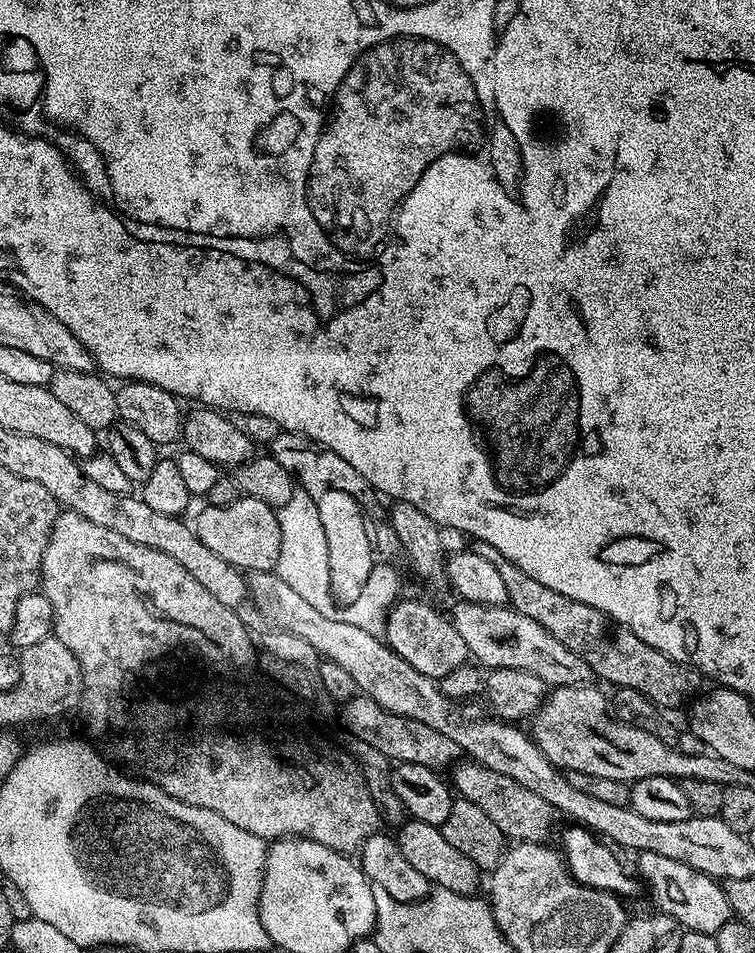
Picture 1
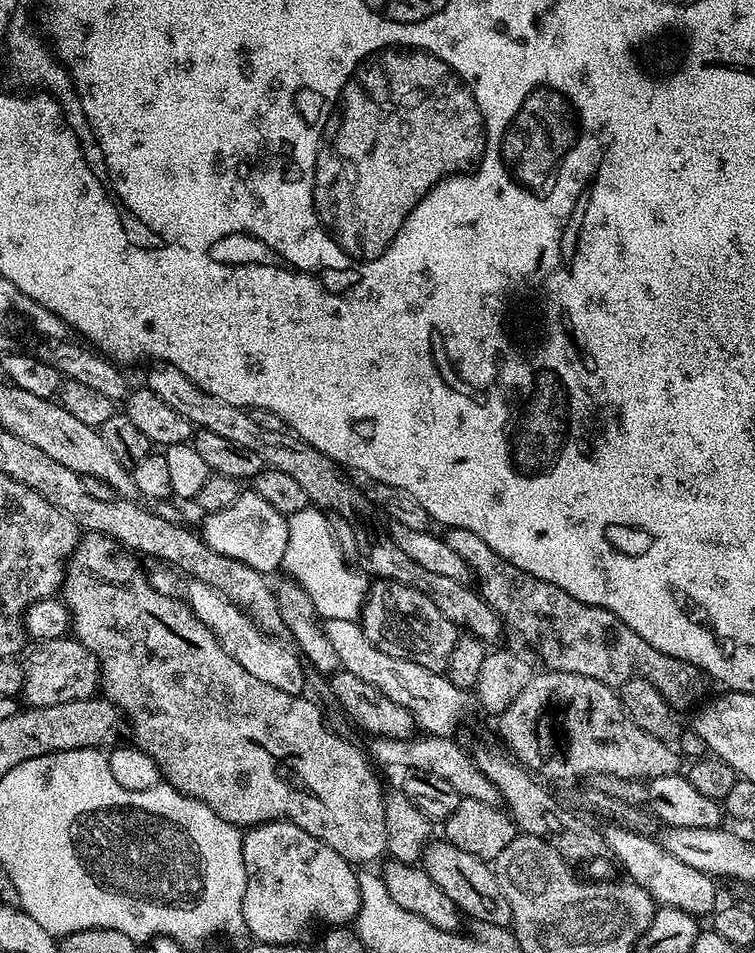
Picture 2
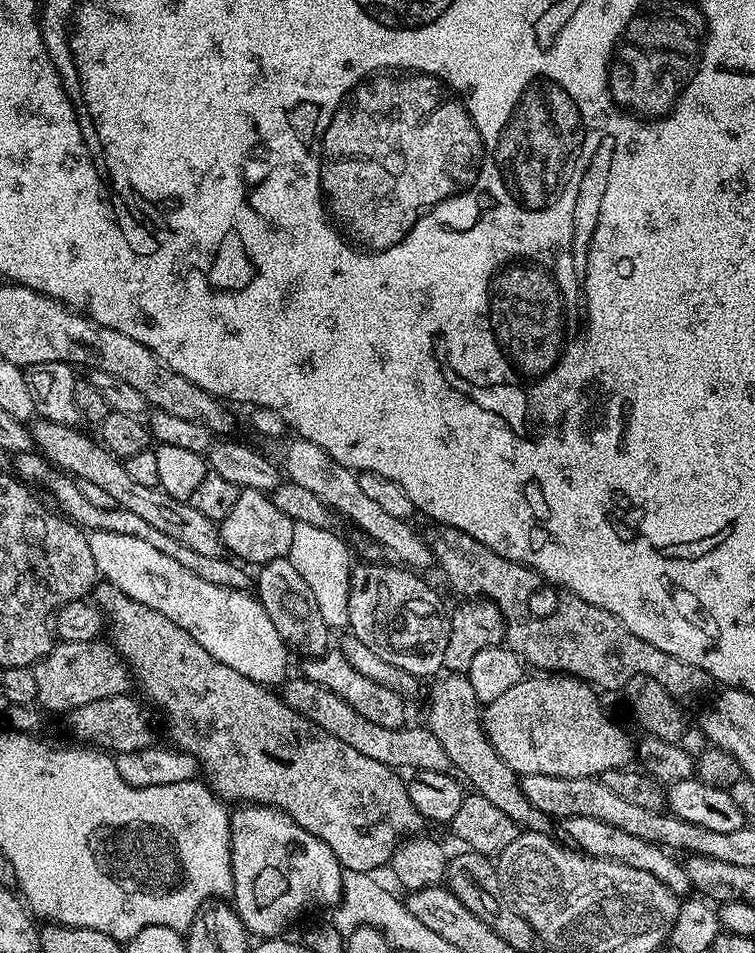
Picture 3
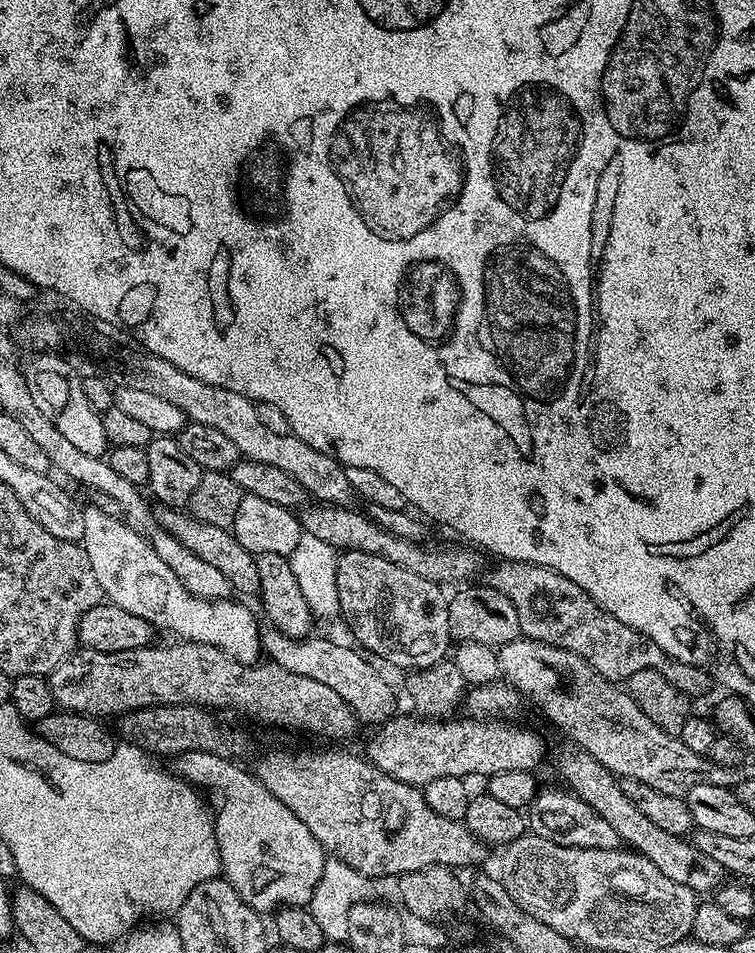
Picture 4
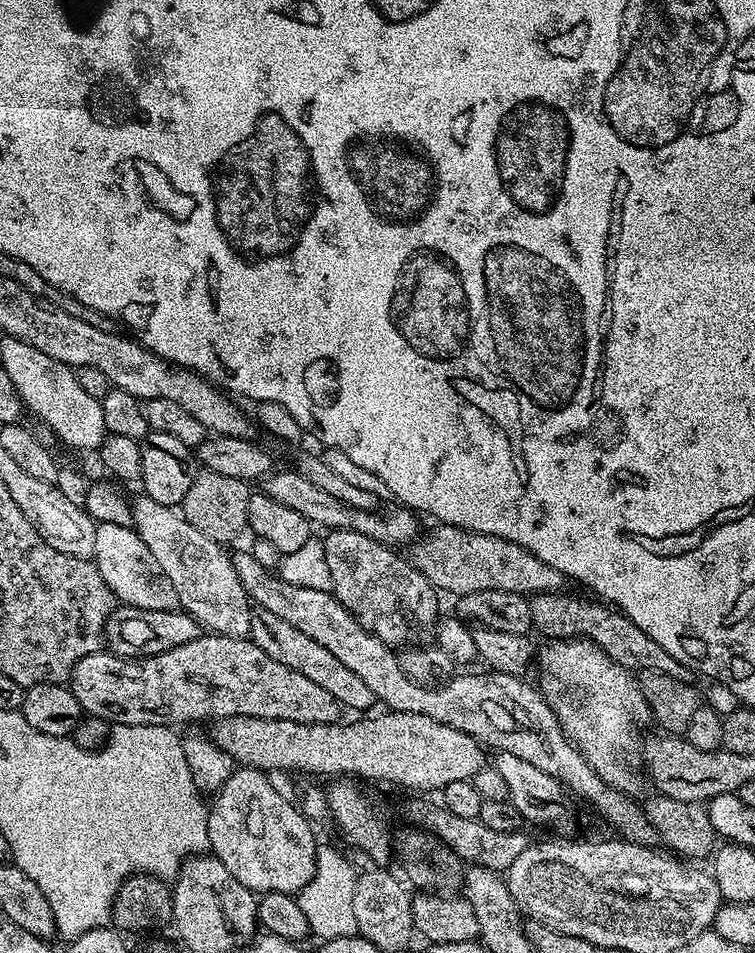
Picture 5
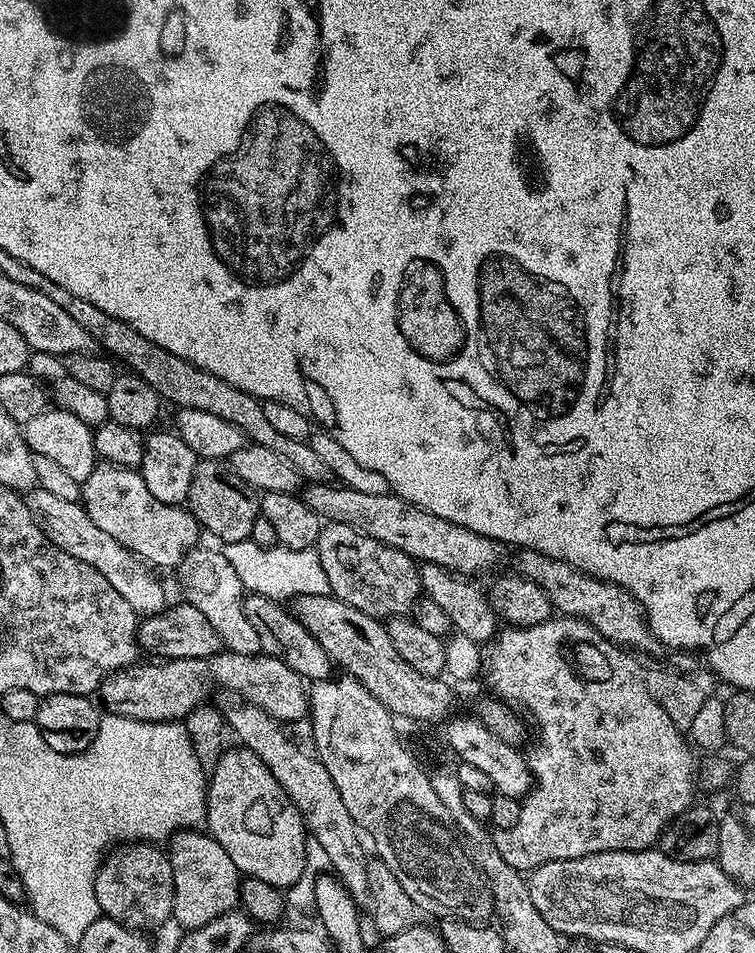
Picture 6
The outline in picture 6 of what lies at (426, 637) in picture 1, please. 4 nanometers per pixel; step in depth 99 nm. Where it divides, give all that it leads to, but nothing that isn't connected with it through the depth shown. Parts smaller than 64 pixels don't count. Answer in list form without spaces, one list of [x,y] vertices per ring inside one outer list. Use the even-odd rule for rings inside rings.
[[[325,523],[318,534],[315,550],[322,562],[322,570],[326,570],[331,595],[378,621],[387,622],[393,616],[409,615],[422,596],[417,561],[402,554],[402,550],[394,550],[364,536],[349,524]]]

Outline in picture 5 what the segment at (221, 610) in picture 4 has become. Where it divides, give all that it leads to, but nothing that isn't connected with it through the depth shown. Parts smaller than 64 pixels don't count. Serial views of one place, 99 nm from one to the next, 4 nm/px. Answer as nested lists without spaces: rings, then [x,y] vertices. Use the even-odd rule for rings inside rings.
[[[114,523],[97,524],[95,554],[92,558],[103,581],[110,586],[119,603],[144,610],[170,610],[179,607],[173,583],[166,577],[162,566],[155,561],[154,554],[147,549],[133,527],[117,526]]]

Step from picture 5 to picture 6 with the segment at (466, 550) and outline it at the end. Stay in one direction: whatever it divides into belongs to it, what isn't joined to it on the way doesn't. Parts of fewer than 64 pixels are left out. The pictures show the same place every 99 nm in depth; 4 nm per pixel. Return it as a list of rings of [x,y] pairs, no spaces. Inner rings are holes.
[[[529,548],[517,551],[515,554],[517,555],[515,571],[530,582],[542,586],[542,590],[552,602],[553,609],[559,615],[574,616],[578,620],[585,620],[588,624],[593,624],[613,644],[619,644],[628,650],[641,648],[642,651],[648,652],[652,647],[657,647],[658,641],[648,629],[648,618],[645,616],[643,608],[622,586],[618,586],[609,580],[600,580],[598,577],[586,574],[558,558],[550,558],[546,554],[535,552]]]

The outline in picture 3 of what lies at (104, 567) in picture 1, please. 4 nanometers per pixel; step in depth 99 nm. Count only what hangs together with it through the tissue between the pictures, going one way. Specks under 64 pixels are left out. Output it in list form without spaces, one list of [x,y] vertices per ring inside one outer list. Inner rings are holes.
[[[107,582],[97,583],[94,589],[94,604],[100,609],[106,621],[106,636],[110,644],[115,648],[116,653],[124,659],[128,665],[129,672],[132,673],[135,683],[140,684],[139,695],[147,701],[153,709],[160,708],[160,712],[164,715],[164,720],[168,723],[168,736],[173,745],[181,752],[188,752],[200,764],[203,775],[206,777],[206,783],[221,800],[231,802],[231,800],[240,800],[244,804],[263,804],[279,808],[290,818],[294,818],[294,822],[298,822],[298,826],[302,826],[310,834],[314,834],[322,842],[326,842],[326,846],[330,846],[330,850],[334,850],[334,854],[338,858],[341,868],[350,872],[367,872],[375,873],[375,868],[380,868],[389,863],[394,853],[396,853],[396,845],[401,843],[405,834],[416,834],[421,831],[422,818],[418,814],[418,810],[414,810],[414,806],[410,802],[410,794],[408,793],[408,785],[402,779],[399,780],[397,773],[385,766],[382,762],[374,762],[374,758],[366,758],[366,754],[362,754],[358,750],[354,750],[354,746],[346,746],[346,742],[342,742],[342,738],[334,738],[334,734],[330,734],[326,730],[322,730],[322,726],[318,726],[314,722],[310,722],[310,718],[306,718],[298,712],[296,708],[292,708],[284,701],[283,695],[277,694],[271,687],[264,687],[261,684],[255,684],[250,678],[243,677],[237,671],[232,670],[229,666],[223,665],[222,662],[216,661],[210,654],[206,652],[186,632],[182,627],[175,625],[174,622],[166,618],[165,614],[160,614],[156,610],[152,610],[149,606],[144,606],[138,601],[131,600],[126,593]]]

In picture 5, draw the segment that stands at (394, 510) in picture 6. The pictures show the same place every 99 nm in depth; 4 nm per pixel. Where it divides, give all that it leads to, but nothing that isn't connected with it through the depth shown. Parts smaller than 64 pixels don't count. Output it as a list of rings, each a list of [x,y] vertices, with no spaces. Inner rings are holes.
[[[295,470],[273,471],[272,475],[263,481],[262,491],[270,498],[274,498],[274,502],[282,502],[282,506],[287,506],[297,514],[302,514],[302,518],[306,518],[314,526],[320,527],[321,524],[324,530],[342,528],[349,532],[366,534],[366,538],[374,538],[374,542],[389,546],[411,545],[422,532],[419,522],[416,521],[419,520],[417,513],[411,508],[397,507],[397,512],[392,512],[389,516],[384,516],[383,511],[354,510],[354,506],[346,506],[346,502],[341,502],[339,498],[331,496],[327,490],[314,486],[310,478],[302,478],[302,474]]]

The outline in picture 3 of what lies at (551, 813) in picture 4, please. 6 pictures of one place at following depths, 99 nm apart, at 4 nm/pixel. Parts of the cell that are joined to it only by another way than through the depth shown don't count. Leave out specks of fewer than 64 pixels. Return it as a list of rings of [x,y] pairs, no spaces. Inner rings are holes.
[[[570,817],[563,821],[562,826],[565,834],[573,840],[571,843],[583,852],[605,856],[607,860],[617,860],[626,866],[634,866],[634,870],[646,870],[646,874],[654,874],[654,878],[658,878],[658,882],[662,882],[662,886],[669,888],[678,898],[687,897],[693,891],[683,863],[679,859],[676,861],[677,857],[669,854],[659,844],[636,838],[633,834],[626,834],[607,822],[596,821],[590,817]]]

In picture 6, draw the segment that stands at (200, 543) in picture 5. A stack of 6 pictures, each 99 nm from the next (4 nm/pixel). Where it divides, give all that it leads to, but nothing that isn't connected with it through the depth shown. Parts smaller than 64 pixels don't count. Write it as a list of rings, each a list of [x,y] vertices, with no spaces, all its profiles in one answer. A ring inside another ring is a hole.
[[[192,547],[180,560],[178,573],[180,572],[180,588],[184,591],[183,599],[190,606],[195,606],[210,621],[210,626],[214,626],[221,645],[227,651],[234,654],[259,653],[261,647],[258,633],[254,631],[254,626],[250,626],[244,609],[246,589],[238,574],[234,574],[234,566],[226,562],[223,551],[216,549],[215,552],[212,548],[204,547]]]

